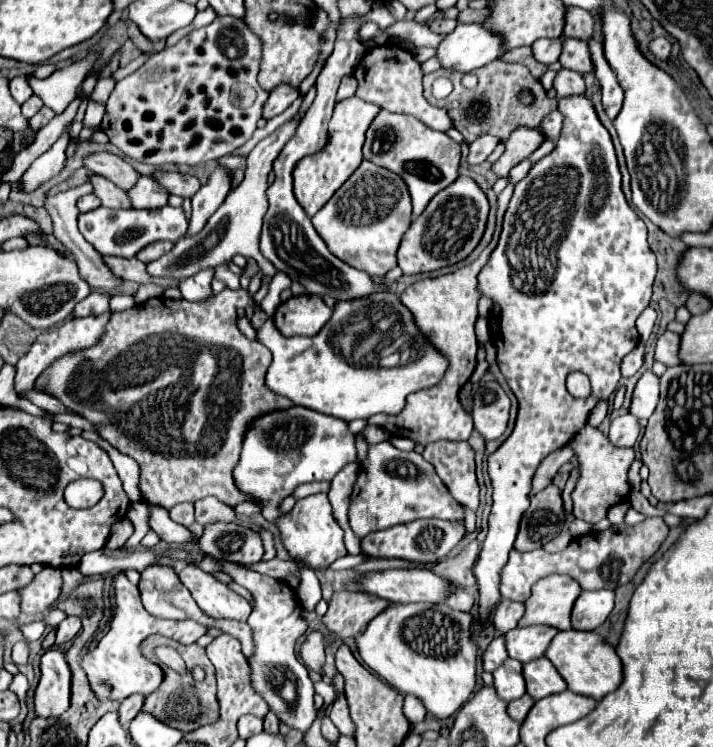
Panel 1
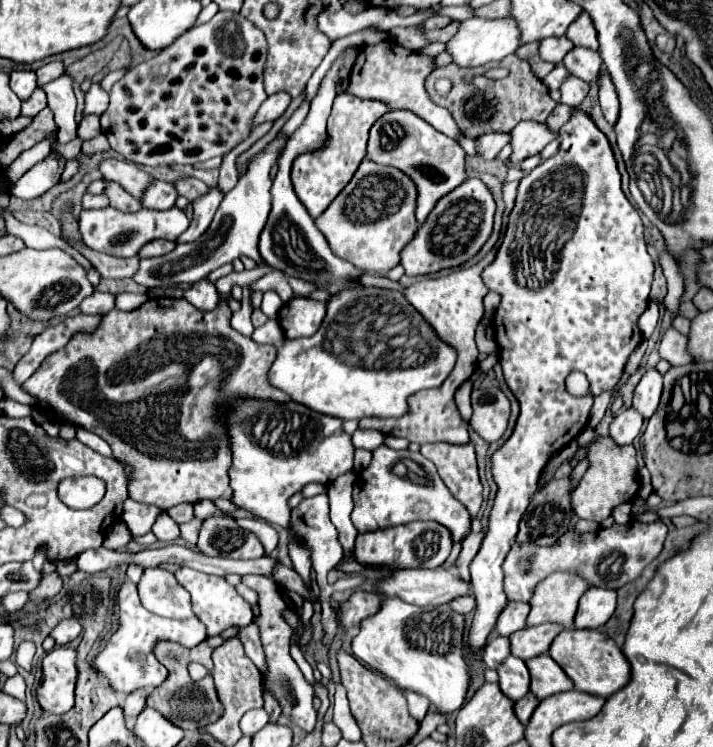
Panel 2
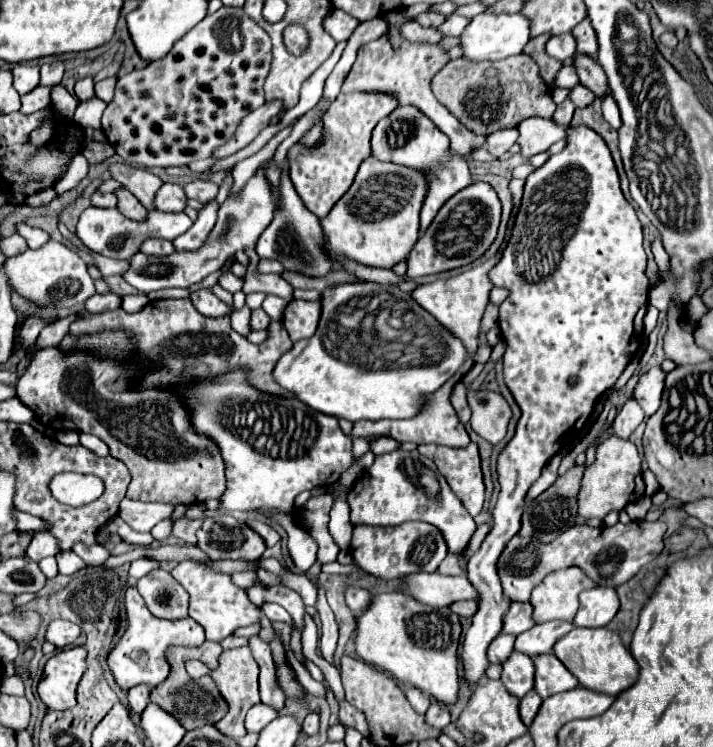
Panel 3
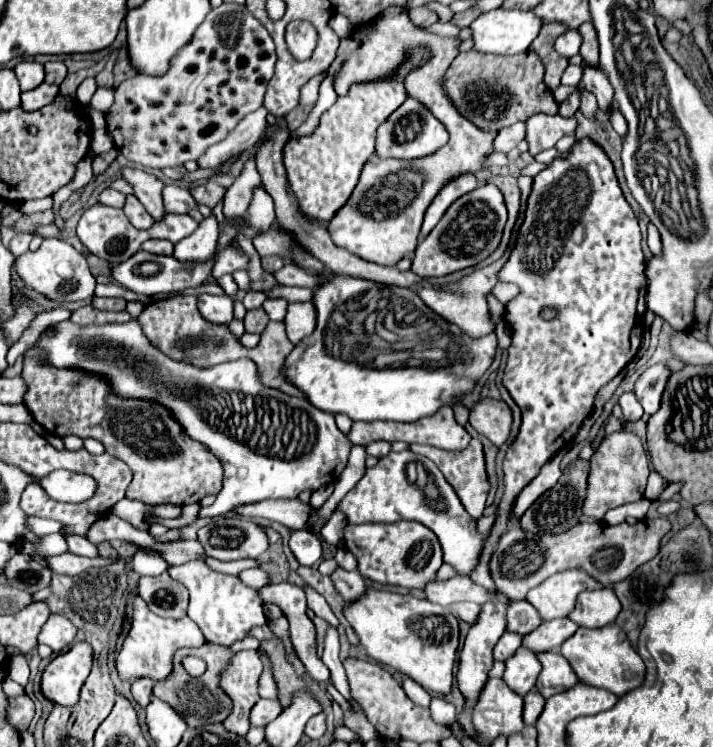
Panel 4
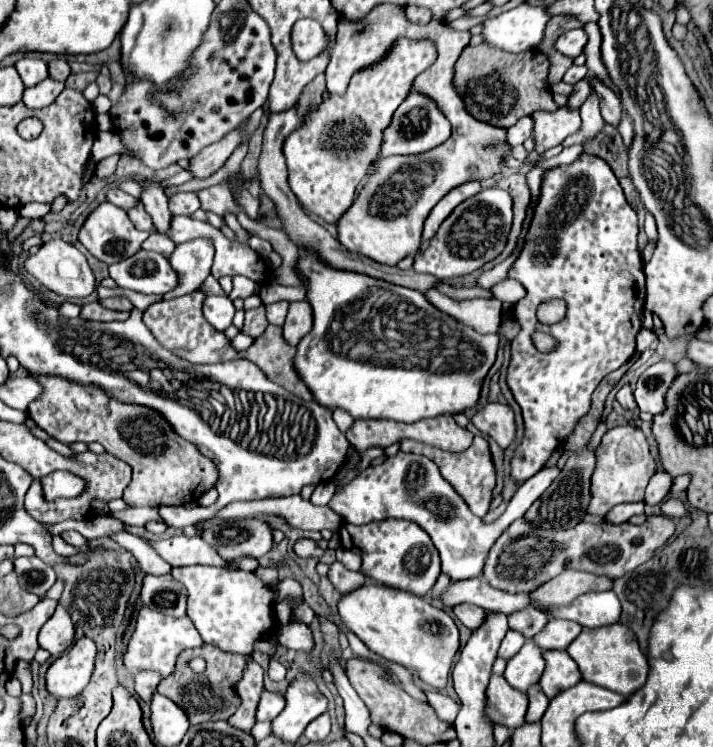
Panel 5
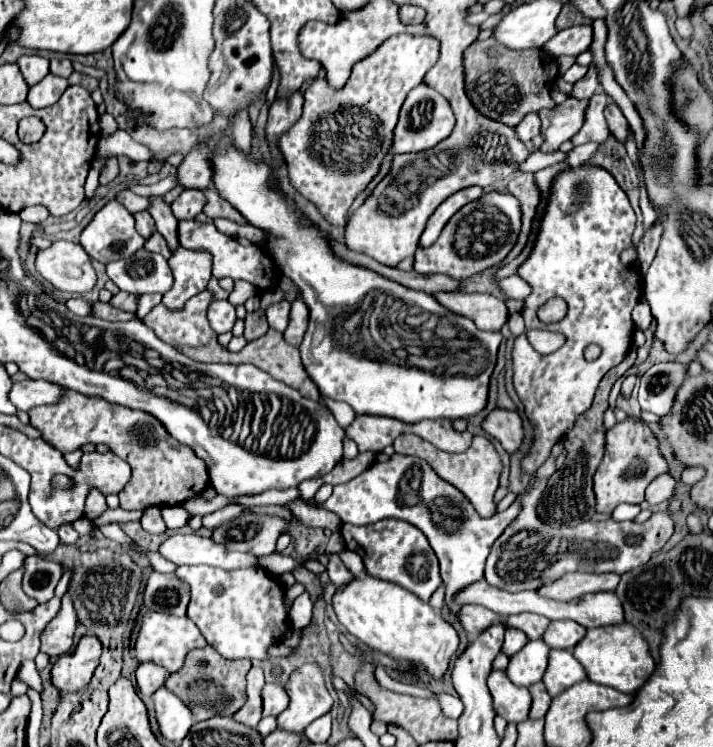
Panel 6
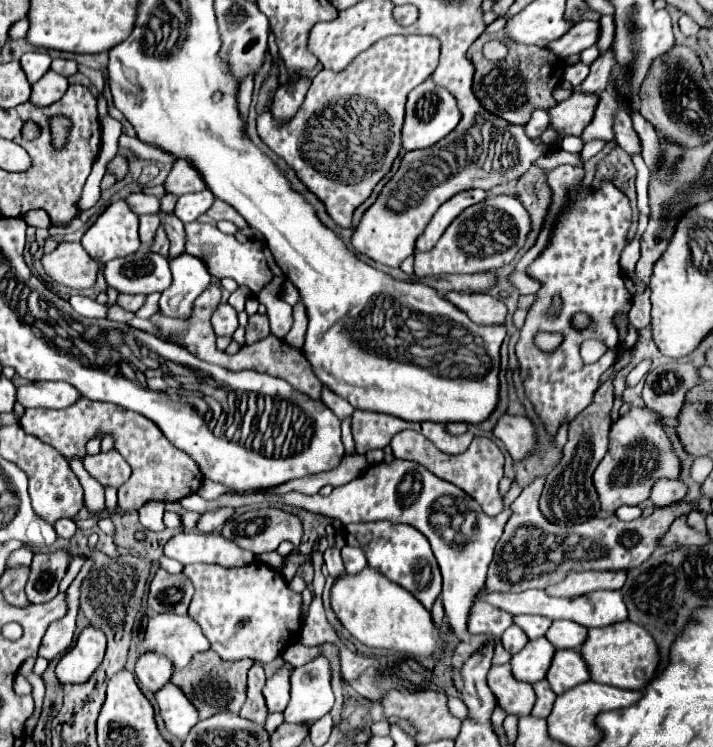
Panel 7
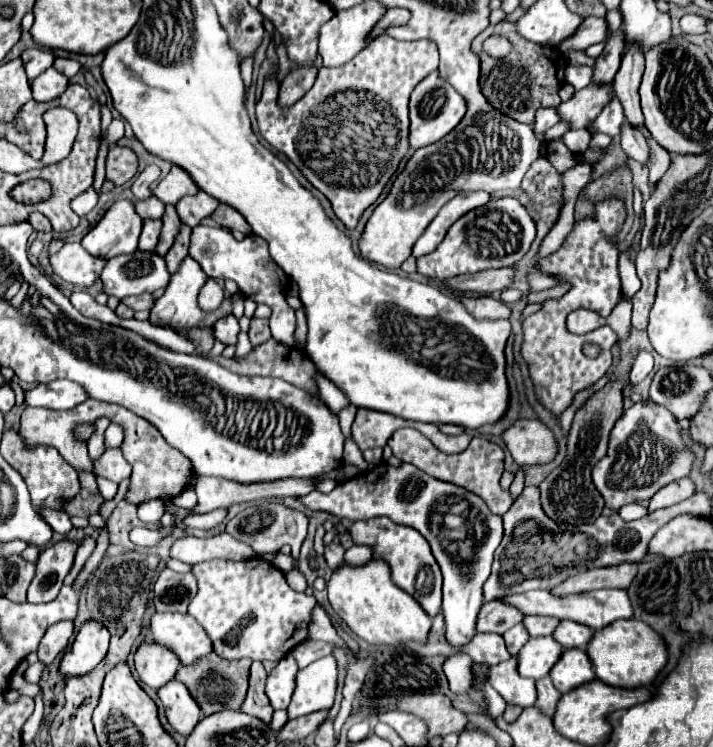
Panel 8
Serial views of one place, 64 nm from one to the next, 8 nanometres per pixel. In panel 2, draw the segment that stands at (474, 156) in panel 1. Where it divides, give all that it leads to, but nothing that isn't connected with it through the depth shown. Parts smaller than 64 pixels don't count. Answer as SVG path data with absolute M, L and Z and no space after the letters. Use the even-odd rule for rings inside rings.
M484 134L480 138L476 138L476 154L480 158L486 158L486 160L492 160L500 150L502 146L506 146L510 142L510 134Z

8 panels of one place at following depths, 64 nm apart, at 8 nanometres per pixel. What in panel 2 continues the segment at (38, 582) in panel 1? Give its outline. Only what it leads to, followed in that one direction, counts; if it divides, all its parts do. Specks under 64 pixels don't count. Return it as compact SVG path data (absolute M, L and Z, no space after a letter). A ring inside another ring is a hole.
M52 572L52 574L42 574L40 578L40 584L30 590L30 596L28 596L28 602L32 604L40 604L40 602L48 602L52 600L58 592L62 590L62 578L58 572Z

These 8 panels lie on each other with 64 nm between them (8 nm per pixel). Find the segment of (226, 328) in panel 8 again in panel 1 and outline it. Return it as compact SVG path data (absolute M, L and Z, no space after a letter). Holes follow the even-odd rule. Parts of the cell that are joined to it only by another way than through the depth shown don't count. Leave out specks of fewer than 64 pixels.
M204 268L196 276L180 280L182 296L186 300L206 300L208 296L212 296L212 292L210 292L212 276L214 276L214 270L212 268Z

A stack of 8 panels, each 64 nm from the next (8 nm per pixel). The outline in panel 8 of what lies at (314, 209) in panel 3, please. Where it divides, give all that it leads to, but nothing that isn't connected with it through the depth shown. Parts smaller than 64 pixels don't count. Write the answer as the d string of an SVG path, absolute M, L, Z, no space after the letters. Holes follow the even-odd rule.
M378 36L372 46L358 52L348 64L340 68L320 68L314 86L292 108L278 108L278 82L268 78L260 102L256 104L256 120L262 138L278 152L282 152L306 180L320 190L332 204L336 218L354 228L360 214L382 194L384 184L396 172L400 160L410 152L408 148L408 98L414 86L438 68L438 48L432 40L402 42L390 36Z

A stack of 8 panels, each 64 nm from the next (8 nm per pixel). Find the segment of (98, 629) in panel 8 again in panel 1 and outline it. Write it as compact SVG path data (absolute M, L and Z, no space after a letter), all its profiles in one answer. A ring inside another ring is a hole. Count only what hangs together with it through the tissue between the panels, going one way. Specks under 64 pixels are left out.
M48 650L40 658L40 682L34 692L34 712L42 718L60 716L70 706L70 668L62 650Z

